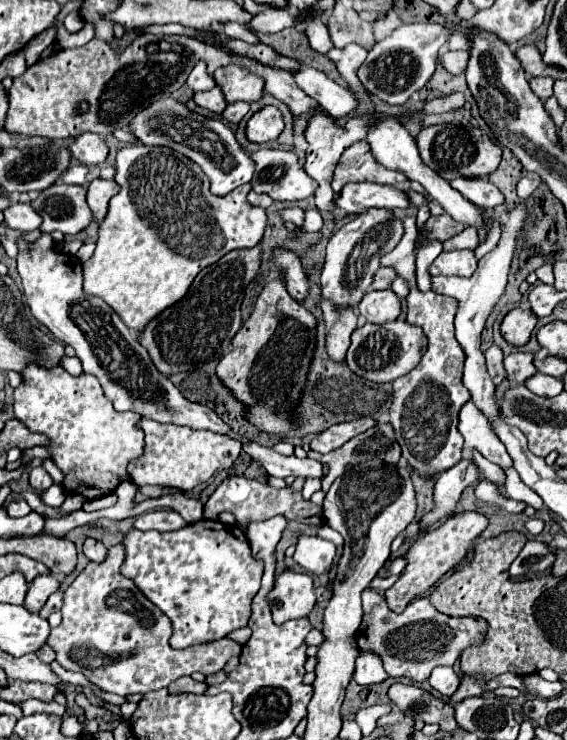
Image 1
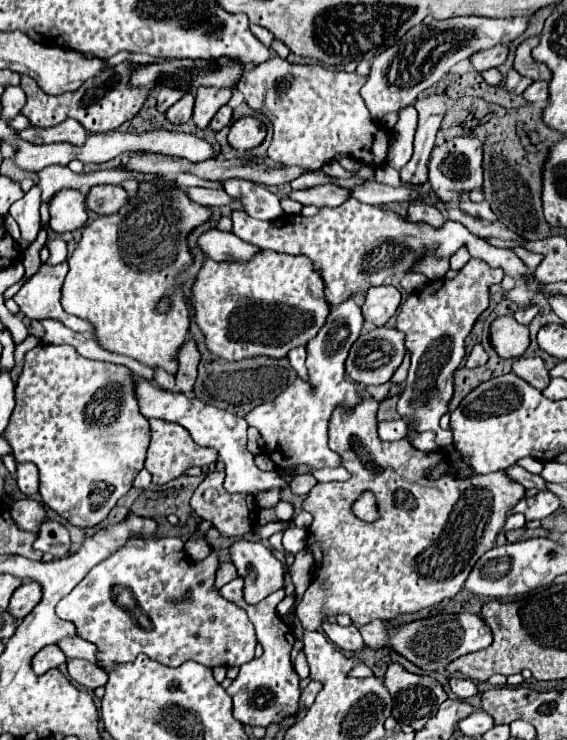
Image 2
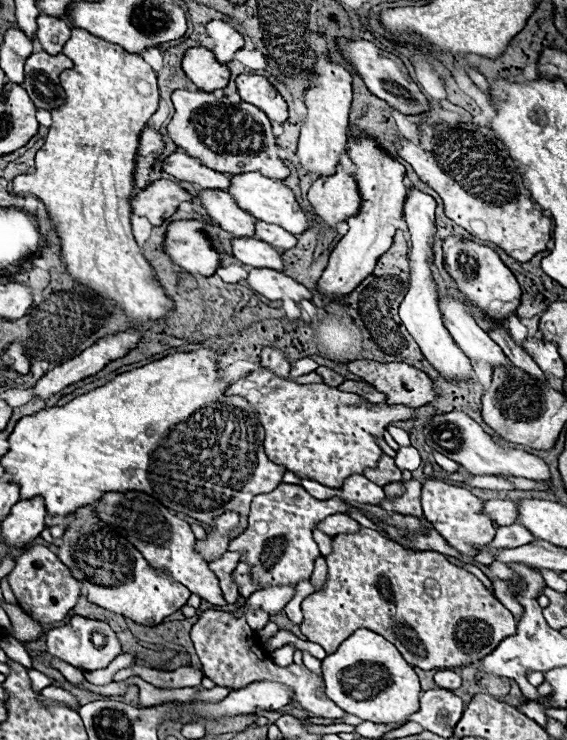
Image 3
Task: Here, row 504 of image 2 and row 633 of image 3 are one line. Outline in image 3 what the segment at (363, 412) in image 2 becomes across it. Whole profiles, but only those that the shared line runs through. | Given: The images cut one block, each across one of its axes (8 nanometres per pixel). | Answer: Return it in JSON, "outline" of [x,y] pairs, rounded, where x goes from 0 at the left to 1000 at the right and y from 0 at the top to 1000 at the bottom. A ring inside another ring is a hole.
{"outline":[[[638,711],[628,722],[589,724],[575,762],[575,792],[564,800],[540,805],[533,814],[536,841],[529,843],[529,851],[547,868],[564,870],[578,884],[589,884],[603,865],[610,865],[624,851],[653,849],[688,865],[727,900],[744,905],[818,903],[850,892],[850,886],[861,886],[885,862],[910,854],[907,832],[871,805],[864,805],[854,789],[818,768],[794,762],[772,746],[720,746],[698,732],[677,727],[670,719]]]}

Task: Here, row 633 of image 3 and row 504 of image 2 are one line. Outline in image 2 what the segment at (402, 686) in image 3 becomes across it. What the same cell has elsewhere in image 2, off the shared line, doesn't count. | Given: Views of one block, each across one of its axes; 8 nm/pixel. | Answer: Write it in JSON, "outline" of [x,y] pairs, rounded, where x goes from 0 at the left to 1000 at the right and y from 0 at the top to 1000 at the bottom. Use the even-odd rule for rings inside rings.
{"outline":[[[653,665],[638,668],[638,670],[631,673],[631,678],[624,678],[621,692],[624,692],[631,700],[646,703],[646,705],[663,703],[663,700],[667,700],[667,695],[663,695],[663,676],[660,676],[660,670],[656,670]]]}

